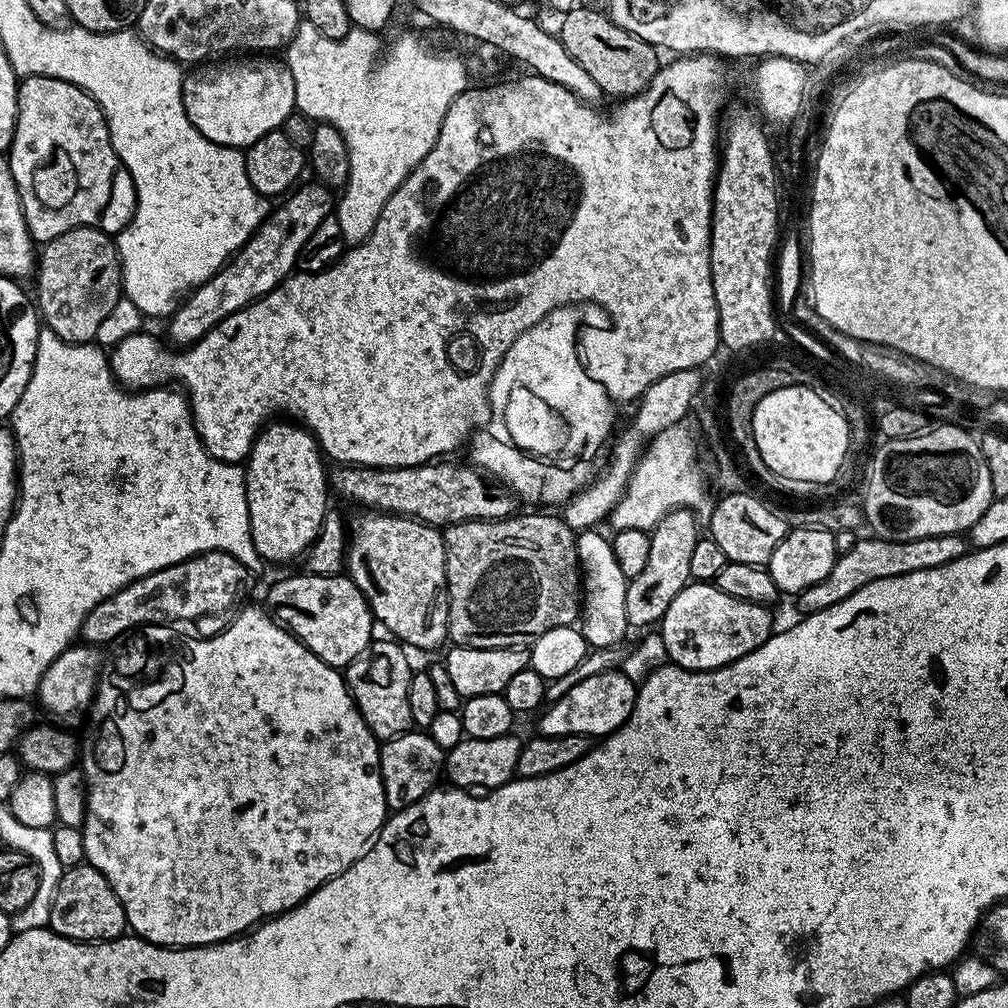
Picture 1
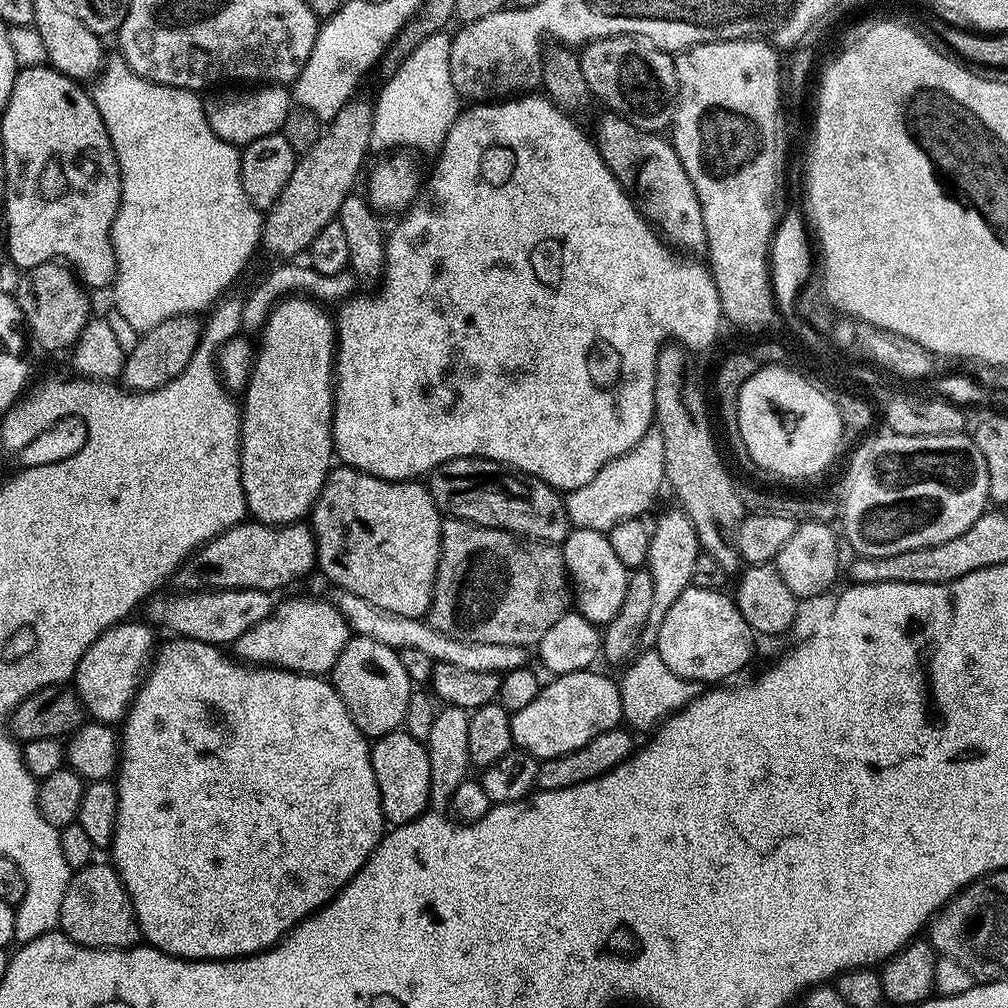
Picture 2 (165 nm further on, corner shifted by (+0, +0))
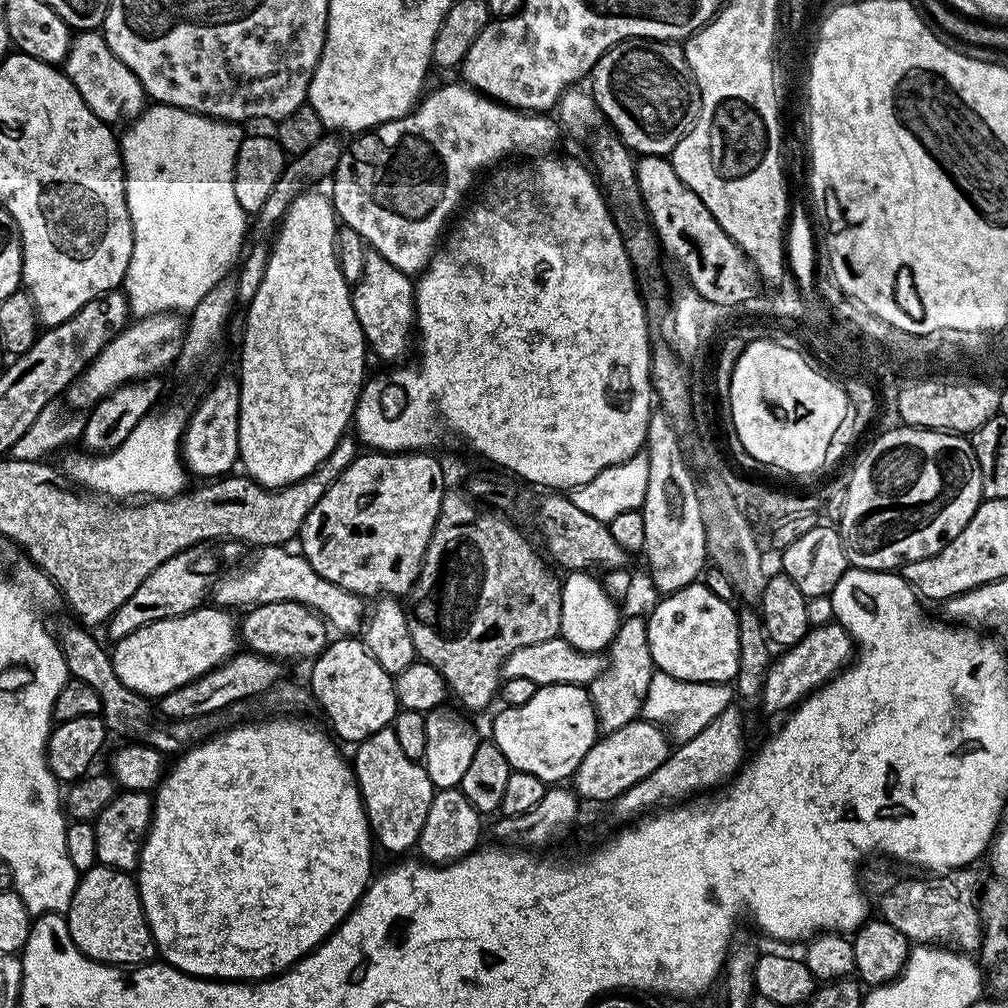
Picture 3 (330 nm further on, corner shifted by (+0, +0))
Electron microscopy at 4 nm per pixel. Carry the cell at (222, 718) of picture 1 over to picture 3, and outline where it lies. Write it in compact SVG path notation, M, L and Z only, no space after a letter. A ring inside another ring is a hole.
M272 714L267 718L256 718L253 724L249 722L241 722L225 727L223 730L217 731L208 737L207 740L201 740L200 743L188 749L187 752L179 753L175 757L176 760L171 761L170 767L167 769L166 775L160 781L154 792L154 803L152 805L152 824L148 828L148 836L144 840L144 845L140 851L140 862L134 873L136 887L140 890L140 901L144 907L144 917L148 919L148 929L152 931L152 937L156 940L156 951L162 957L163 963L170 964L172 967L185 972L191 976L201 980L235 980L237 982L255 982L258 980L269 980L271 976L277 976L280 972L292 968L306 954L314 951L325 938L327 938L338 925L342 923L350 915L353 908L360 901L360 896L368 887L373 879L372 872L372 848L374 849L374 837L371 828L368 827L368 816L364 813L364 800L360 797L360 787L356 785L356 774L353 765L346 757L340 753L341 745L327 731L323 732L318 725L312 720L300 720L296 714Z

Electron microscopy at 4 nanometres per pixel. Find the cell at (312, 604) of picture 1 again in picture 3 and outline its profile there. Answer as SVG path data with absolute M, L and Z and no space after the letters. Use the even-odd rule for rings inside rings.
M247 650L237 651L228 657L223 664L202 674L197 680L186 682L178 690L170 690L170 694L159 697L158 712L164 720L189 720L199 716L213 716L234 702L259 698L285 679L285 665L270 656L260 656Z

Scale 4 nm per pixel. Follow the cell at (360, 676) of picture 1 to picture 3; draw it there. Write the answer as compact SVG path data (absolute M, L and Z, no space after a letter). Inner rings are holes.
M336 639L311 661L310 696L315 703L316 700L320 703L325 718L332 723L331 731L341 741L359 742L391 725L398 711L396 682L389 672L378 666L363 639Z

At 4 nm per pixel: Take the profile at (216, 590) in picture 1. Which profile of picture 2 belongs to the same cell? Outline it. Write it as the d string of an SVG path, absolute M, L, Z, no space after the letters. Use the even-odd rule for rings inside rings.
M222 589L220 591L177 591L174 596L156 594L143 605L147 623L157 629L169 628L172 634L180 638L197 640L199 644L230 646L250 626L256 626L271 614L274 596L260 589Z

